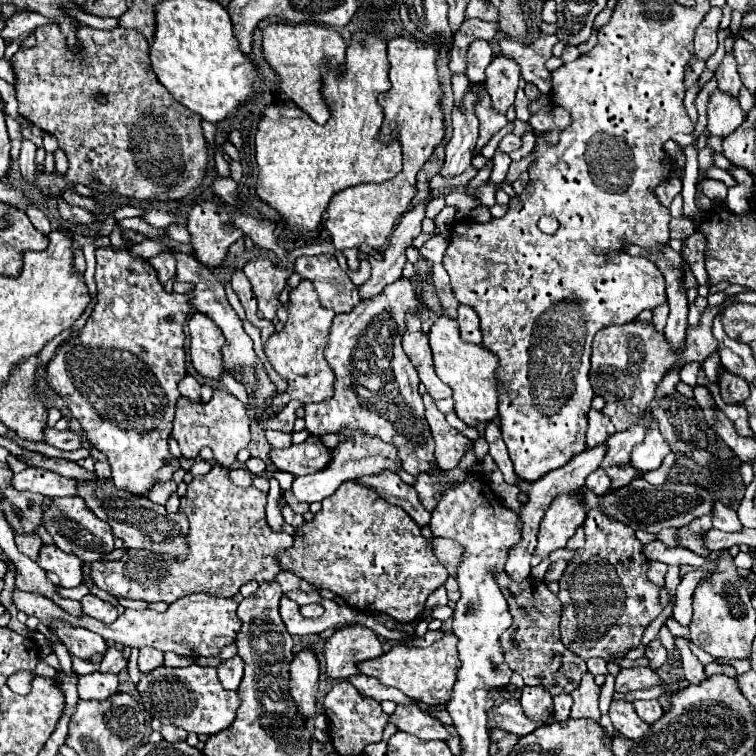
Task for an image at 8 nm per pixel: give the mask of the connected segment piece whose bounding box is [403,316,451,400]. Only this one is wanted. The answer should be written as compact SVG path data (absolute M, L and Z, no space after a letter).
M415 316L407 318L407 332L403 336L403 350L413 362L413 366L419 372L421 384L427 388L431 398L449 398L451 390L441 382L441 378L435 372L433 358L431 358L431 348L427 342L427 336L421 330L421 322Z

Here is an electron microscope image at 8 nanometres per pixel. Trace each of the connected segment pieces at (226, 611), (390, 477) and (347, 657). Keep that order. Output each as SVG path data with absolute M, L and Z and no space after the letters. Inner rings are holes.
M13 588L13 604L19 612L25 612L27 616L39 618L41 624L53 624L53 618L61 618L63 622L69 622L71 626L87 628L107 642L115 642L117 646L129 646L129 648L143 648L151 646L163 652L175 652L179 656L187 658L199 658L199 656L219 656L219 652L233 644L237 638L237 632L241 628L241 620L237 618L235 610L237 604L231 598L213 598L207 594L191 594L185 598L179 598L177 602L169 604L165 612L155 610L125 610L115 622L105 624L97 618L89 618L87 614L73 616L65 612L61 606L57 606L53 600L35 594L35 592L21 592L19 588Z
M385 470L385 474L369 474L369 478L357 478L357 484L375 490L389 504L401 506L419 526L429 524L431 514L421 506L413 486L405 484L395 472Z
M353 624L349 628L339 628L325 642L323 652L327 658L327 674L335 680L345 680L351 674L359 672L357 662L381 656L383 642L371 628Z

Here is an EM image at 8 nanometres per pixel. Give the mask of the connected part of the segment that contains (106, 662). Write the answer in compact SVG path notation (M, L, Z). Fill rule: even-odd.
M109 648L101 660L101 672L113 672L119 674L123 668L127 666L127 660L121 656L121 652L117 648Z

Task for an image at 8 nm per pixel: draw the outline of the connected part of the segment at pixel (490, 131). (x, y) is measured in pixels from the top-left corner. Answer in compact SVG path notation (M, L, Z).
M485 90L479 92L481 100L475 106L475 114L479 118L479 140L477 140L477 148L483 148L493 134L497 134L503 126L507 126L507 118L505 114L499 114L491 108L491 98Z

